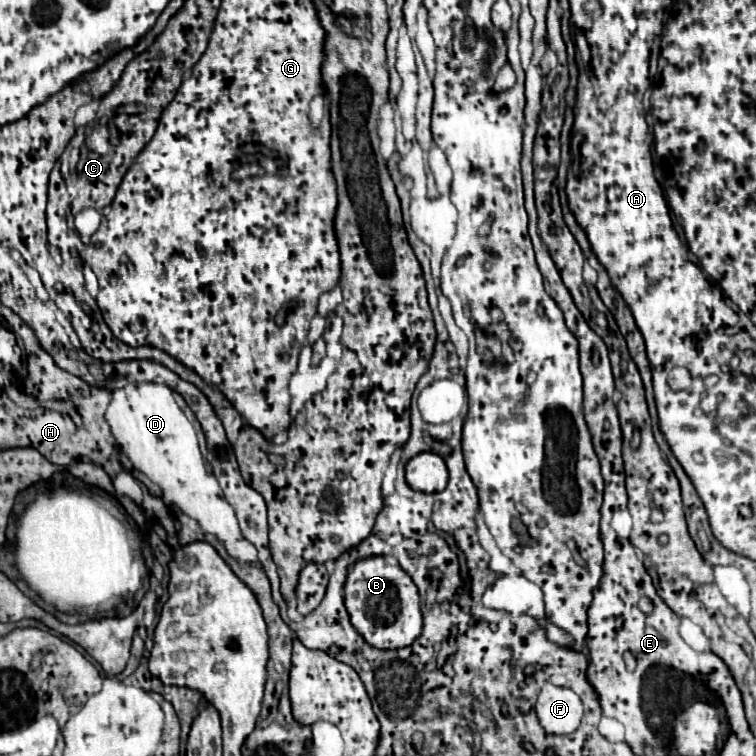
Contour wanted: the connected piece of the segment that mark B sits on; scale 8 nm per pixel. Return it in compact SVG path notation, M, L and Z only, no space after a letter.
M384 558L358 560L344 586L344 602L352 626L358 634L378 650L398 650L410 646L422 632L422 614L418 588L400 566L388 566Z

